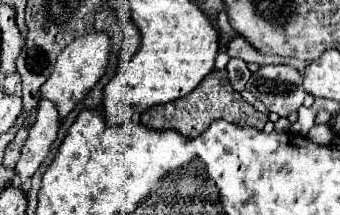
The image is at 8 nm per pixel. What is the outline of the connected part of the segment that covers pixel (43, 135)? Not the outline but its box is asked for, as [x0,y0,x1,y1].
[16,99,60,179]

